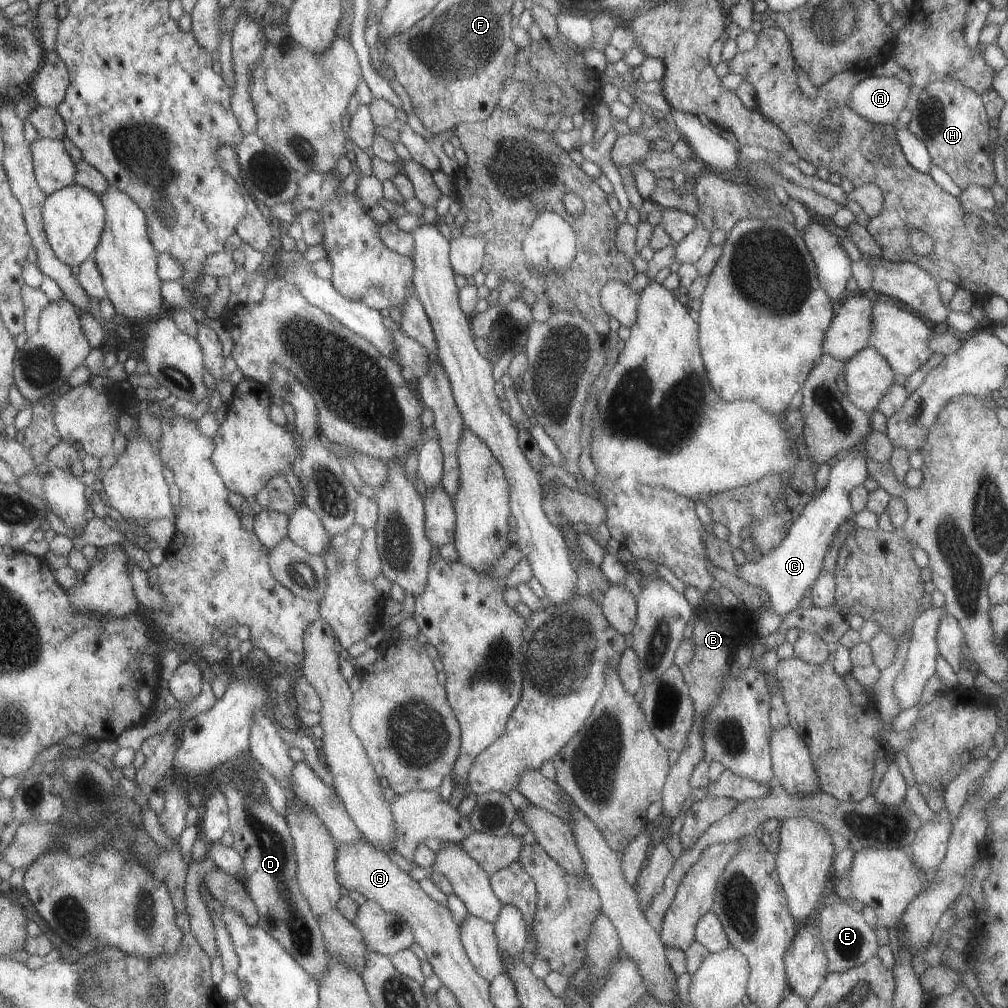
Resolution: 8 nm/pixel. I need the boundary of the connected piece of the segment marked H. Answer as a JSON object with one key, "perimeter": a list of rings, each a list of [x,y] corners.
{"perimeter":[[[945,78],[923,86],[915,95],[917,102],[906,128],[923,142],[931,163],[944,171],[960,190],[969,184],[987,189],[996,184],[989,158],[988,119],[979,94]]]}

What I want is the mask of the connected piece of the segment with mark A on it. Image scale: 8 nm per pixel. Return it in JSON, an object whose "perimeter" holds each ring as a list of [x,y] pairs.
{"perimeter":[[[875,71],[847,94],[847,108],[871,124],[892,125],[905,107],[907,94],[913,89],[891,76],[882,76]]]}

